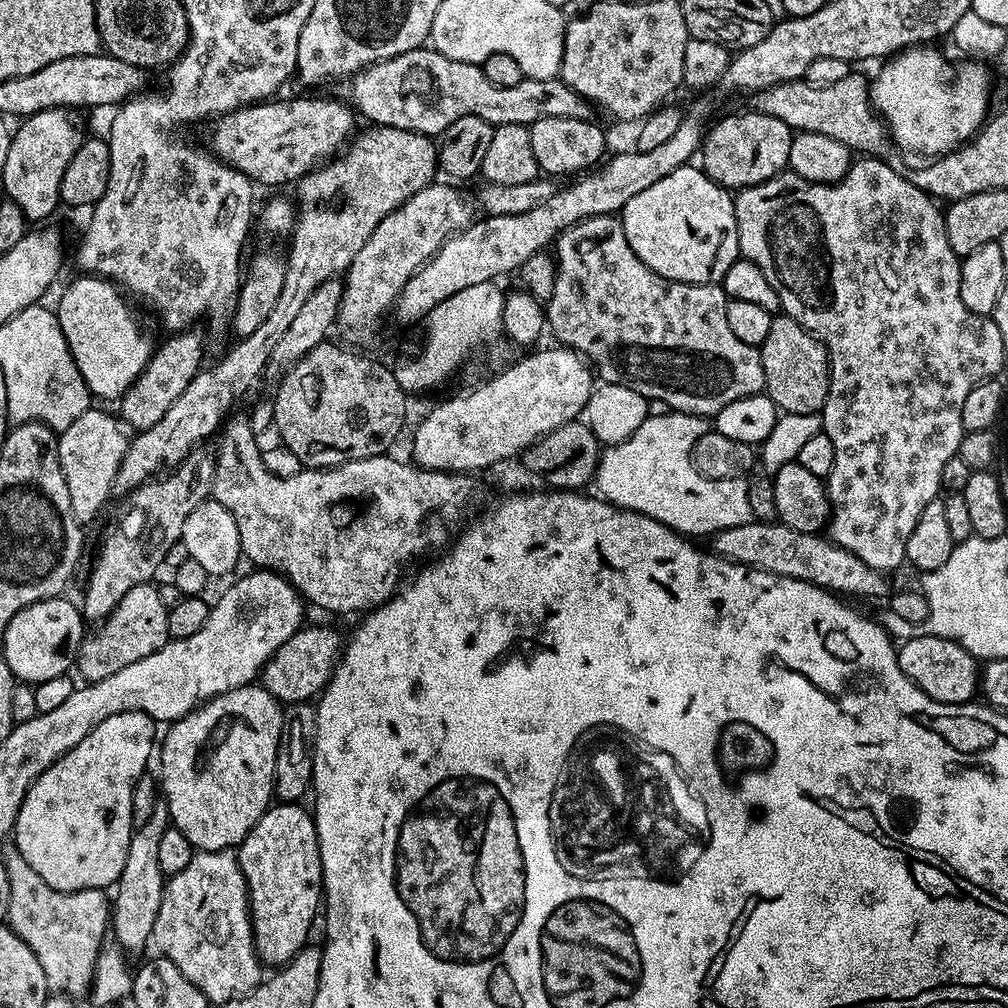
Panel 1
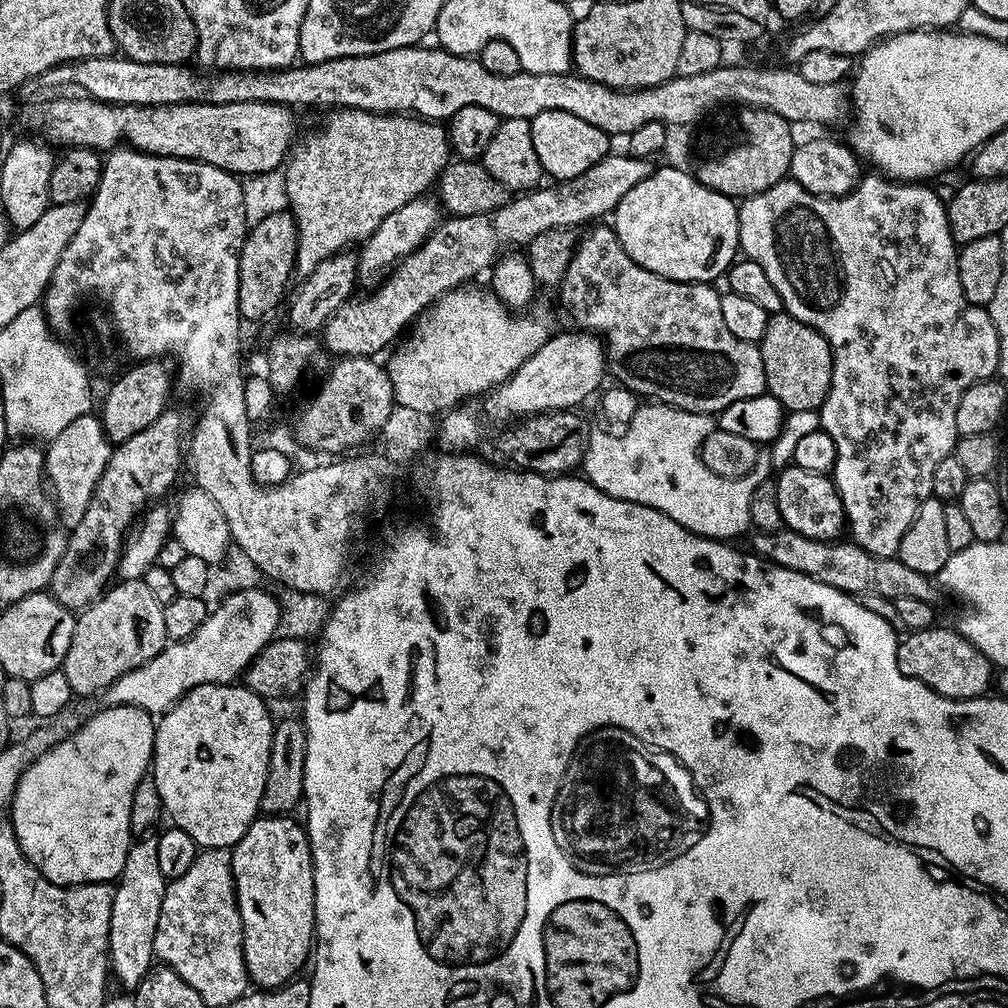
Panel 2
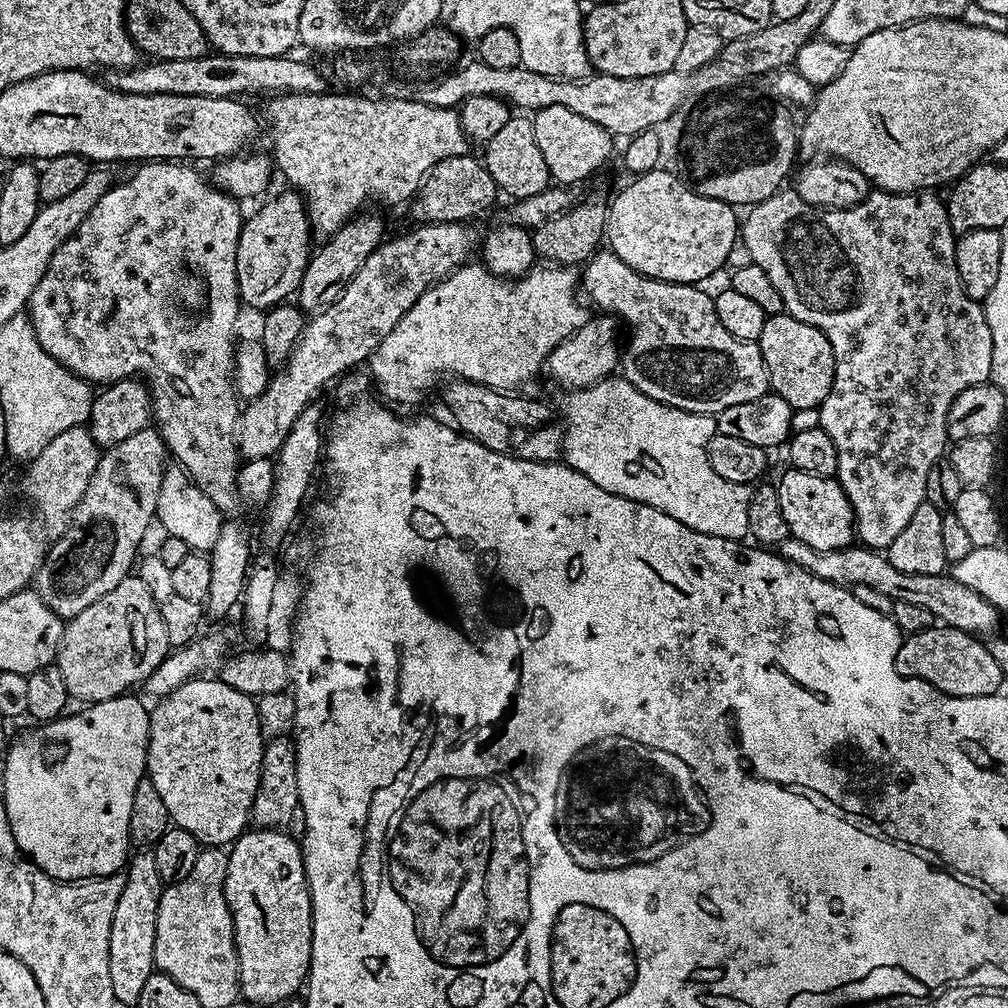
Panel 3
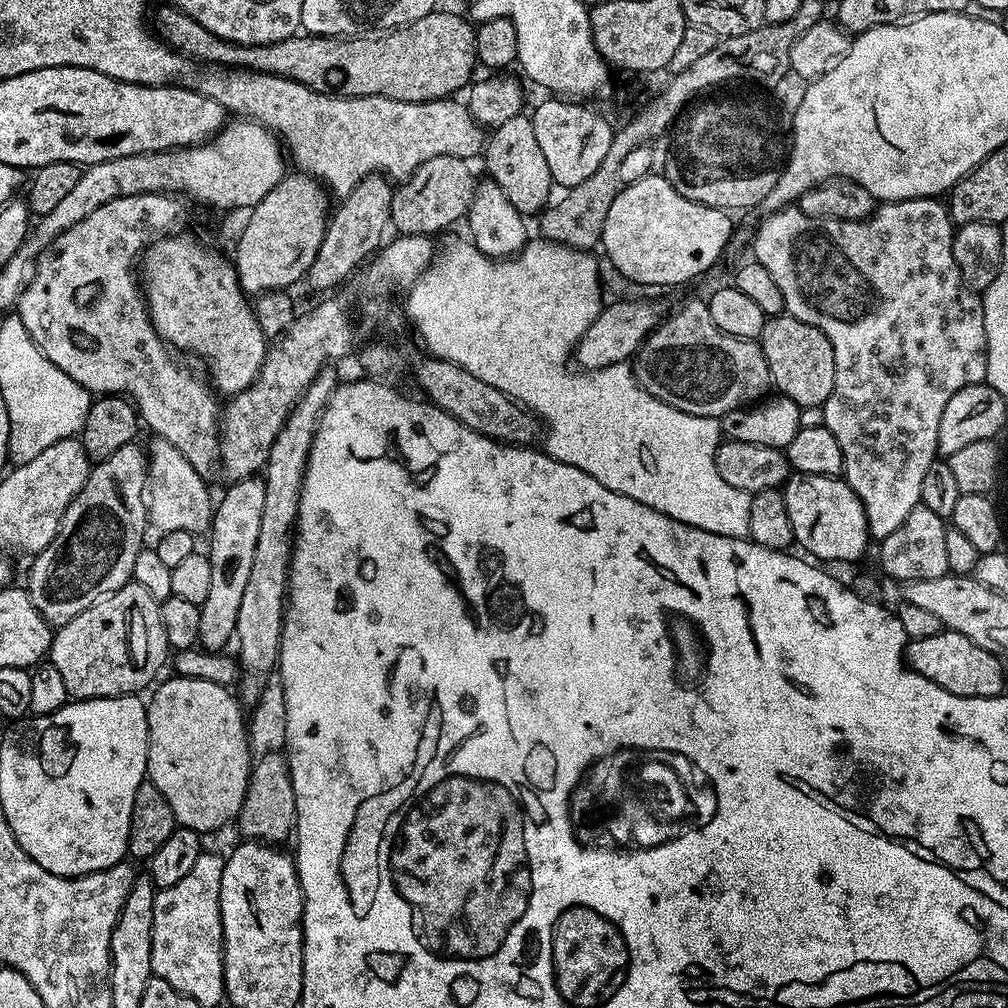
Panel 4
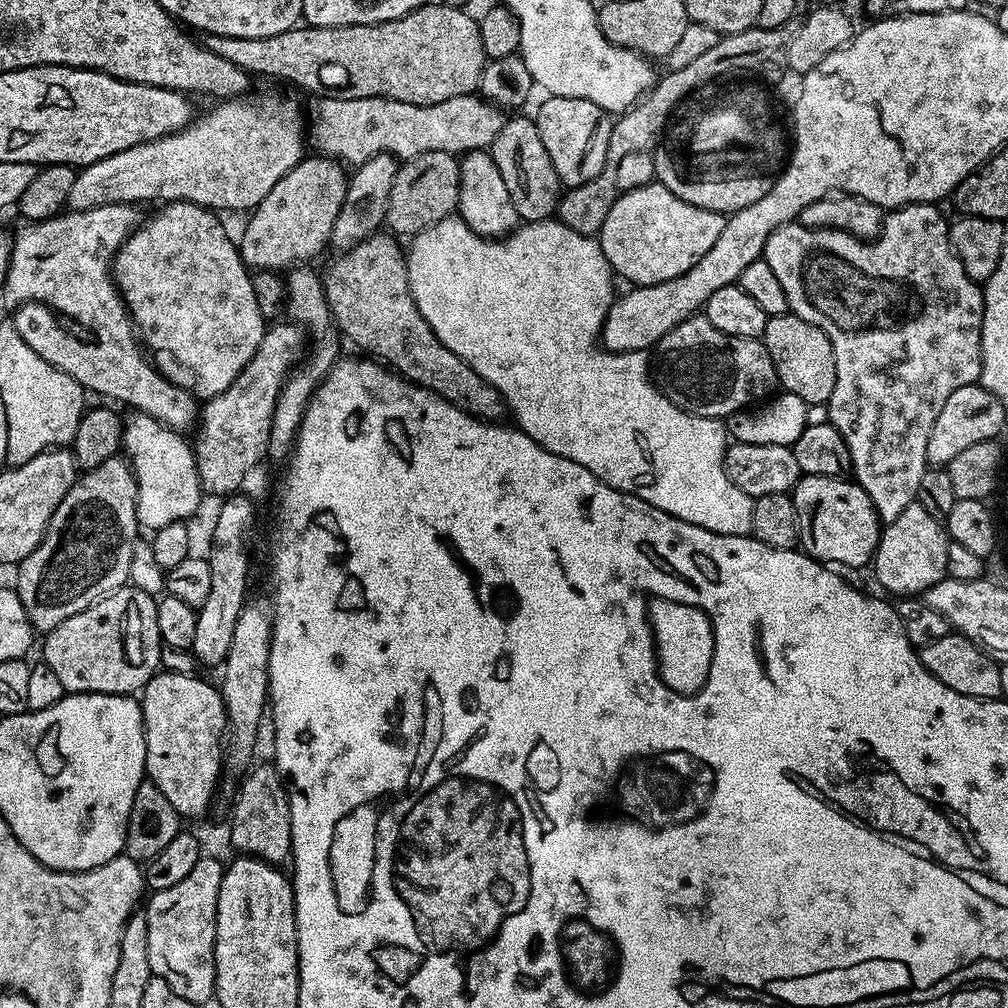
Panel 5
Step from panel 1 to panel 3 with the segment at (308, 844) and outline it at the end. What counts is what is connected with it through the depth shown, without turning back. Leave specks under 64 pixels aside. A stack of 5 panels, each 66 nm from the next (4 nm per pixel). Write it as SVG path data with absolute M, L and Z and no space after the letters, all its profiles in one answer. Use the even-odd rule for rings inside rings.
M279 828L245 830L228 852L224 897L232 915L240 994L252 1004L283 1005L305 987L312 961L312 899L304 869L301 841Z

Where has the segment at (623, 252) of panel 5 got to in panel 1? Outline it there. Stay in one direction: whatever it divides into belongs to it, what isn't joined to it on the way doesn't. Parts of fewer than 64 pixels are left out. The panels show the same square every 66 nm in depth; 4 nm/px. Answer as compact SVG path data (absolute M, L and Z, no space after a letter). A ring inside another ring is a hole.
M685 166L666 174L626 202L622 223L626 242L650 270L667 280L715 284L741 255L733 193L715 184L703 167Z

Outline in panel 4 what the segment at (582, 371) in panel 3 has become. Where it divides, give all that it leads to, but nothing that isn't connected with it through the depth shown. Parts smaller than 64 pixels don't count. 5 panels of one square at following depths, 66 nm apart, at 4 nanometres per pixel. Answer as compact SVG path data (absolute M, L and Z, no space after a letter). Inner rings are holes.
M616 300L613 304L605 303L598 318L590 322L590 330L586 330L586 334L582 334L576 343L575 363L584 370L625 363L629 358L635 357L637 350L643 346L644 340L661 319L659 306L648 300Z

